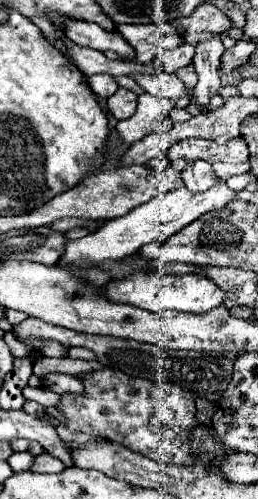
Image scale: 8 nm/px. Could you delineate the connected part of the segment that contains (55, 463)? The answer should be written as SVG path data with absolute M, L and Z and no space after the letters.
M47 451L35 457L35 463L31 467L31 471L39 471L39 473L49 473L49 471L63 471L65 465L61 459L53 457Z

